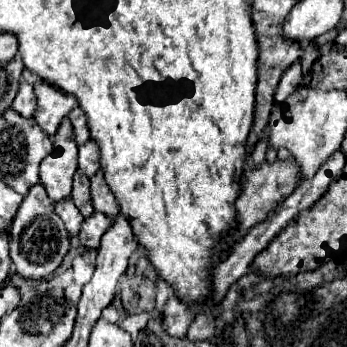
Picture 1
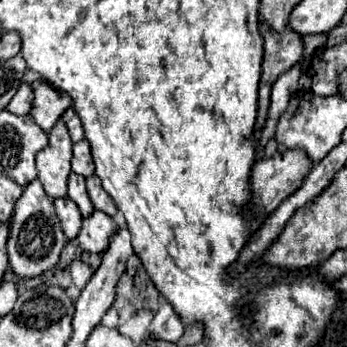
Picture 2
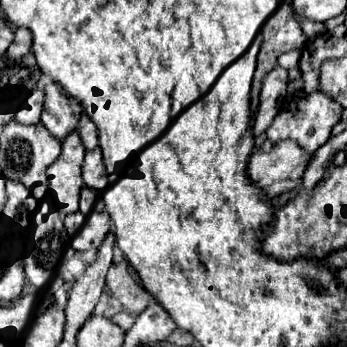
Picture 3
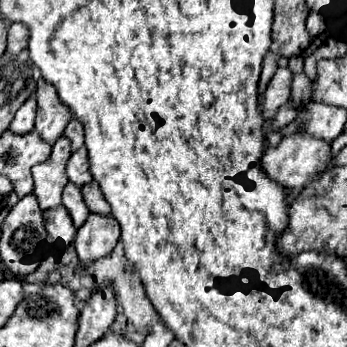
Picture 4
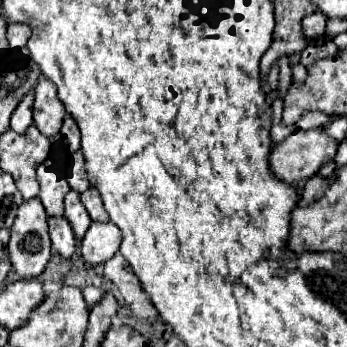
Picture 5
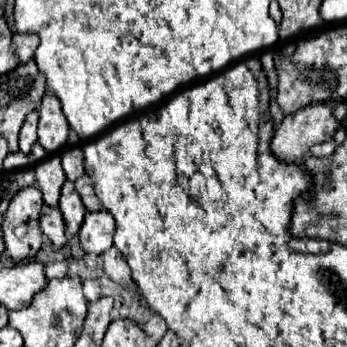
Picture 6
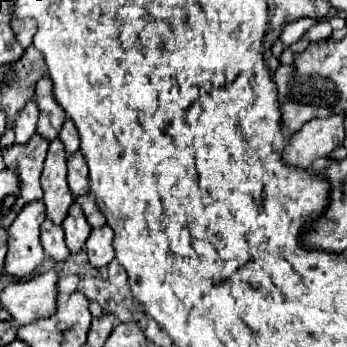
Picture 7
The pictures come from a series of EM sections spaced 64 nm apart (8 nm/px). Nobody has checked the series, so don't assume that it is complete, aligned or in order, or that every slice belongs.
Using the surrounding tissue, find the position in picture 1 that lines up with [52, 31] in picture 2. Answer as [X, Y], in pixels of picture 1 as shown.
[51, 28]

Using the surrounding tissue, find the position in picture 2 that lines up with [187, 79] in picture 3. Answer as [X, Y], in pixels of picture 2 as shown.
[175, 72]

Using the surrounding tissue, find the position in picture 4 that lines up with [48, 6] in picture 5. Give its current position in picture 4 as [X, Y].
[49, 7]

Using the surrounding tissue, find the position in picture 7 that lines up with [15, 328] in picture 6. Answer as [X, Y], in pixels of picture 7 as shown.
[20, 344]

